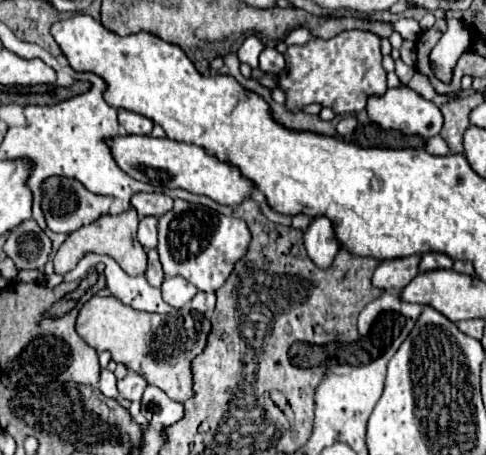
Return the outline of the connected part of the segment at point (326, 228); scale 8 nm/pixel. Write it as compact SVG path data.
M321 215L321 217L313 217L309 227L305 229L305 249L309 253L309 257L321 267L329 267L331 261L335 259L337 251L339 251L339 241L333 233L333 225L331 221Z

